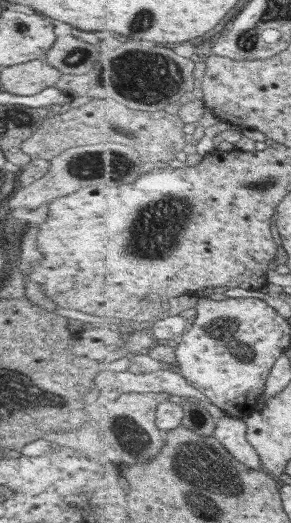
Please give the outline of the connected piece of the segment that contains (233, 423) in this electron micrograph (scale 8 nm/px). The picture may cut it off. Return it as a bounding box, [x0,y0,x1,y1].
[214,416,264,469]

